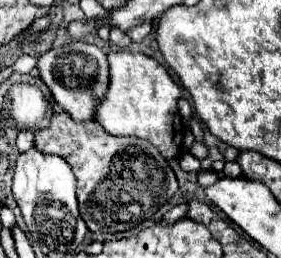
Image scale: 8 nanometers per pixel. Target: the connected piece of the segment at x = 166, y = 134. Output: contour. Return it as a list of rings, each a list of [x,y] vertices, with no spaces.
[[[115,50],[109,52],[107,60],[111,82],[103,102],[95,108],[95,122],[113,136],[139,136],[149,140],[167,160],[177,158],[183,144],[183,120],[177,110],[177,100],[181,98],[179,86],[159,62],[145,54]]]

